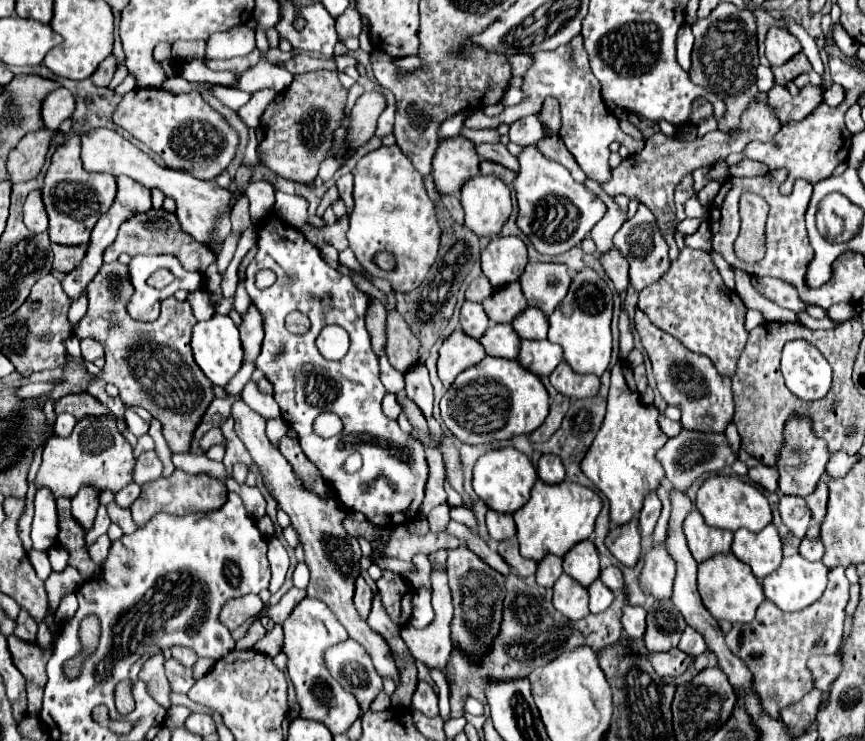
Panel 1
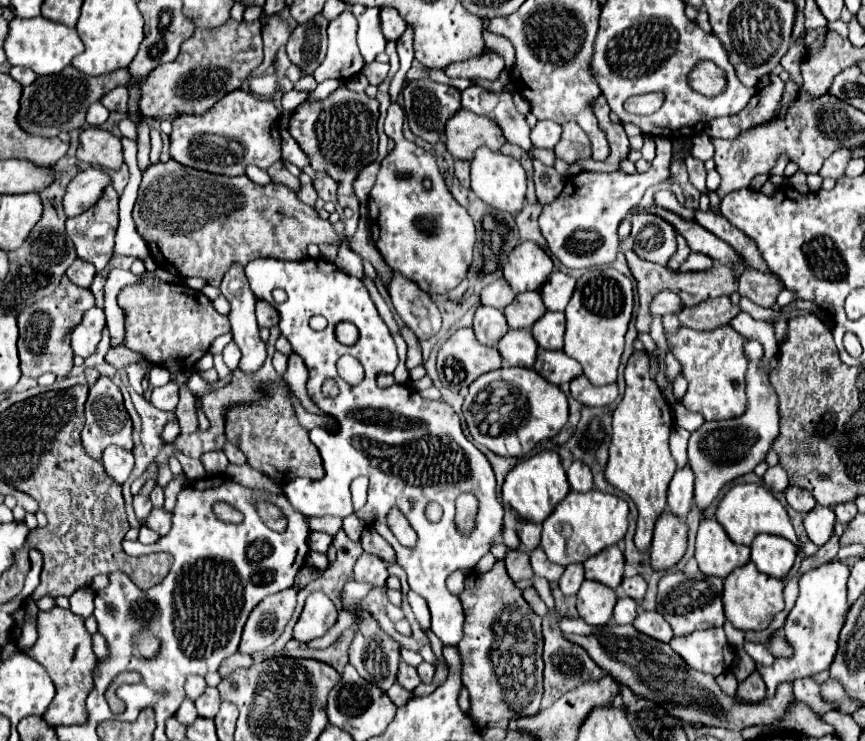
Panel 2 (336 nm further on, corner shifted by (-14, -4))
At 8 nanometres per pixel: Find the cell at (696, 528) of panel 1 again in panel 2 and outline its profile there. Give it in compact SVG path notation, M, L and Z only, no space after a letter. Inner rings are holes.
M704 518L696 538L696 560L706 576L726 578L734 568L748 564L750 548L734 544L714 518Z

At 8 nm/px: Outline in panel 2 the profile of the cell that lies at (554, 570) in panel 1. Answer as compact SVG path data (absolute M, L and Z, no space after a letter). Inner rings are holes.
M568 564L562 578L560 578L560 590L564 596L576 596L582 582L584 582L582 564Z

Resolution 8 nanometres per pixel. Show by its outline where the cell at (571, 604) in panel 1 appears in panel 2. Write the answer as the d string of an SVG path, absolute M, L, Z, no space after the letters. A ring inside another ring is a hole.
M584 580L580 592L578 592L578 614L580 618L590 626L602 626L612 620L612 610L618 602L618 594L592 580Z

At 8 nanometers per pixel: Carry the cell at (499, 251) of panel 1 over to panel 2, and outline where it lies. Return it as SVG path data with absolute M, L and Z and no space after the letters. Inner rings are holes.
M522 242L508 256L504 278L516 294L540 290L552 268L552 258L536 242Z

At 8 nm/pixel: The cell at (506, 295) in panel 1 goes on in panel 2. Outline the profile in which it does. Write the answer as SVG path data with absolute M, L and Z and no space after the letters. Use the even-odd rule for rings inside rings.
M522 292L522 294L516 294L514 302L504 310L504 316L510 328L530 330L532 324L544 316L544 312L546 308L538 292Z

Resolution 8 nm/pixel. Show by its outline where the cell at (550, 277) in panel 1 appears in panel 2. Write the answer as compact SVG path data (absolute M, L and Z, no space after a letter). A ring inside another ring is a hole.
M554 270L540 290L546 308L552 312L564 312L566 304L570 302L570 296L574 292L574 286L576 286L576 280L572 276L564 274L560 270Z

